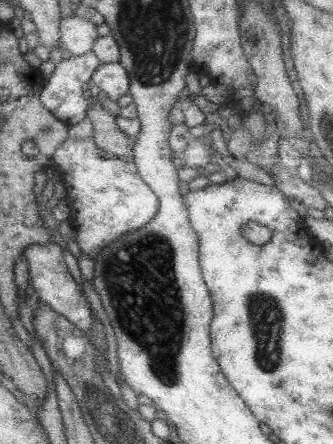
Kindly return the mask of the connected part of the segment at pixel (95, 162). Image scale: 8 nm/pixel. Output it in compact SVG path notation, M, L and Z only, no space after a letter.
M67 136L55 148L51 165L60 172L61 181L66 185L65 201L71 211L69 221L76 233L75 241L83 255L91 259L95 258L97 251L101 251L102 247L128 231L143 227L157 213L157 196L140 179L135 164L132 161L119 159L116 155L97 147L92 136L81 139Z

